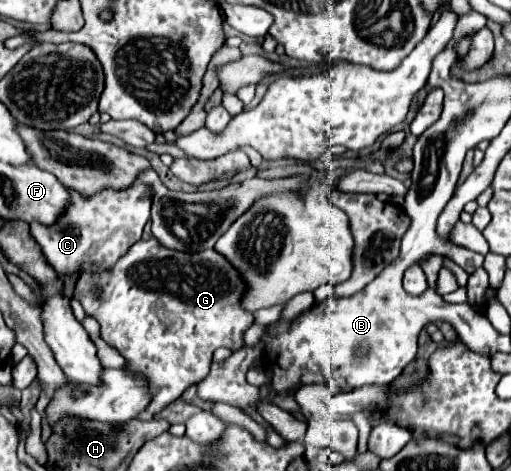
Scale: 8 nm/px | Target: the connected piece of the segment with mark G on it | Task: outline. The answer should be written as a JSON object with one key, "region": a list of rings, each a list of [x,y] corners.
{"region":[[[152,237],[134,243],[112,265],[112,269],[84,265],[72,295],[84,305],[86,315],[94,317],[100,323],[102,339],[114,345],[128,361],[128,371],[140,371],[148,375],[152,383],[152,405],[148,405],[148,409],[140,415],[140,419],[148,421],[166,405],[176,401],[190,385],[200,383],[208,375],[212,353],[218,347],[228,347],[232,351],[244,347],[244,331],[254,323],[252,313],[242,307],[246,291],[248,285],[242,279],[240,271],[216,249],[182,253],[180,273],[180,255],[174,249],[166,249]]]}

